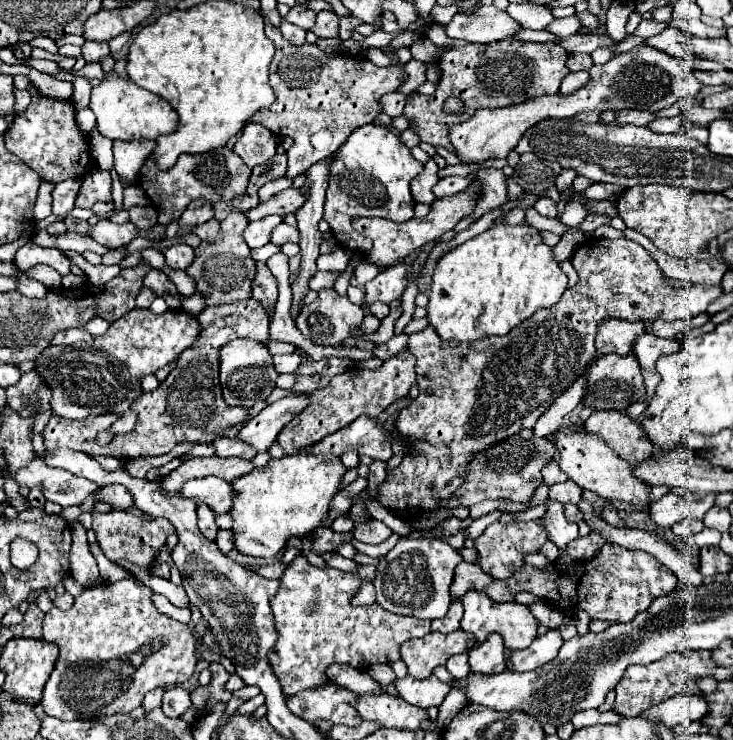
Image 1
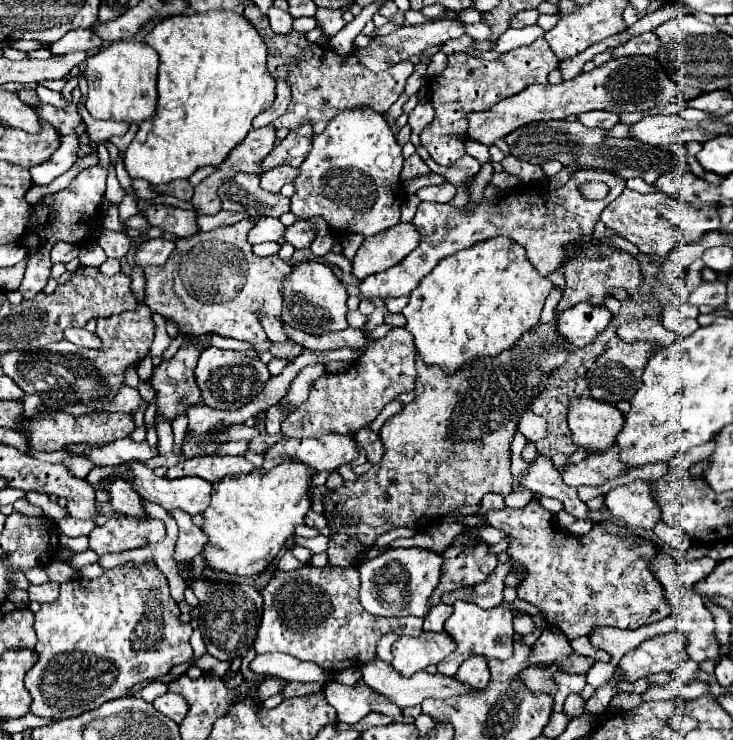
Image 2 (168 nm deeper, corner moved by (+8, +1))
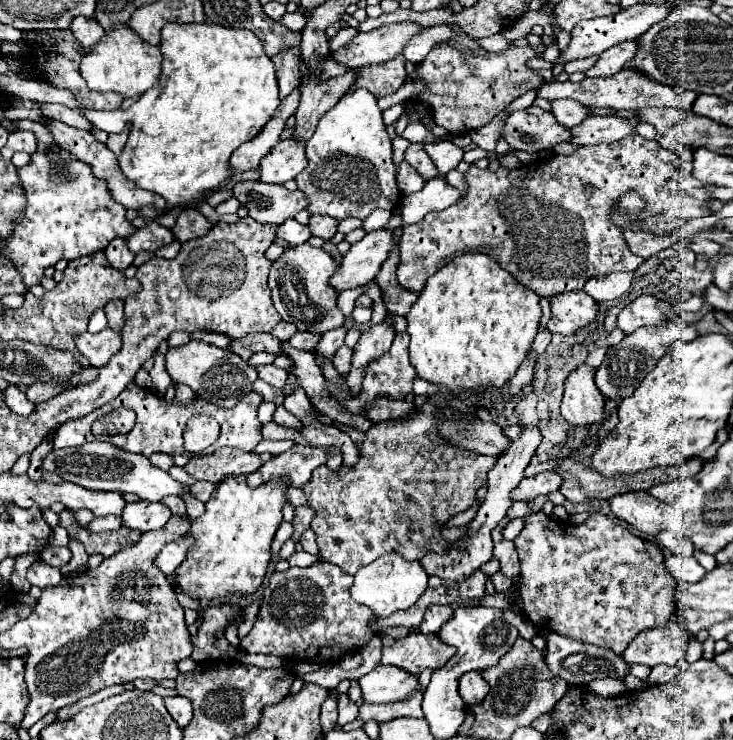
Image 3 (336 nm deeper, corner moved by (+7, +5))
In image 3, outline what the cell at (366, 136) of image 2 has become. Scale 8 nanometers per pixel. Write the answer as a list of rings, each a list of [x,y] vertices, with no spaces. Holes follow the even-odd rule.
[[[364,88],[346,92],[340,98],[340,102],[320,118],[314,136],[306,144],[306,156],[308,156],[308,166],[296,176],[296,184],[298,190],[302,190],[310,200],[308,212],[312,214],[324,214],[336,220],[346,220],[346,218],[364,220],[376,208],[394,210],[402,198],[396,186],[396,168],[392,164],[392,142],[382,122],[382,110],[376,104],[376,96]]]

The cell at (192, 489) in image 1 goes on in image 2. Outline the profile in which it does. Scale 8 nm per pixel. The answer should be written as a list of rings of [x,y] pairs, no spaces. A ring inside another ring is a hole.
[[[133,462],[129,470],[133,472],[133,482],[139,496],[161,504],[165,510],[179,508],[193,516],[203,514],[203,510],[209,506],[213,484],[197,476],[167,480],[155,476],[153,470],[145,468],[141,462]]]

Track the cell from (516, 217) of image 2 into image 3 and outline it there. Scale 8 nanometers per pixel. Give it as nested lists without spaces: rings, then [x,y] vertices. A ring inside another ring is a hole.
[[[630,134],[630,138],[622,138],[622,142],[582,146],[570,156],[554,154],[544,162],[534,162],[516,170],[504,166],[498,170],[478,170],[472,166],[466,172],[466,182],[468,194],[462,202],[456,202],[442,212],[430,212],[422,222],[404,228],[400,238],[402,260],[398,266],[398,284],[402,288],[420,292],[426,286],[426,280],[456,254],[480,252],[494,256],[494,260],[506,268],[516,282],[522,282],[522,286],[534,290],[538,296],[582,290],[590,278],[604,278],[612,272],[638,268],[638,264],[632,264],[632,252],[624,240],[624,228],[612,222],[612,210],[622,194],[634,190],[642,196],[646,206],[636,214],[636,224],[654,236],[672,234],[690,218],[706,216],[706,204],[710,200],[704,184],[692,176],[692,162],[682,162],[674,152],[660,148],[656,140],[646,140],[638,134]],[[586,184],[592,186],[592,192],[584,190]]]

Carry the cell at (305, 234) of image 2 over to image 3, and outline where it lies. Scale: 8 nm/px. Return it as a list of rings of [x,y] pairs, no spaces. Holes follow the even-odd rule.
[[[312,214],[310,218],[310,228],[314,236],[320,236],[324,240],[330,240],[336,234],[338,228],[338,220],[330,218],[330,216],[320,216],[320,214]]]

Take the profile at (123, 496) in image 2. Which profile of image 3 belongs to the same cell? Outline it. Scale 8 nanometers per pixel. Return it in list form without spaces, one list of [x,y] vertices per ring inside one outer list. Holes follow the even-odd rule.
[[[136,502],[136,504],[126,504],[124,514],[122,514],[122,524],[130,530],[140,530],[140,532],[150,532],[162,528],[170,520],[170,510],[166,510],[164,504],[160,502]]]

